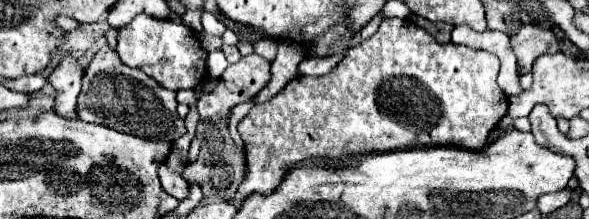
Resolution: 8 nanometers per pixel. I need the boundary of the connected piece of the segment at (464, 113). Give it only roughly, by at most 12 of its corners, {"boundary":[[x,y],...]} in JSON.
{"boundary":[[384,19],[238,123],[266,193],[302,161],[482,151],[488,51]]}

